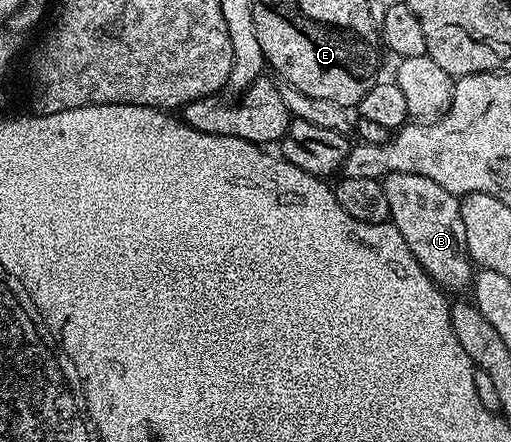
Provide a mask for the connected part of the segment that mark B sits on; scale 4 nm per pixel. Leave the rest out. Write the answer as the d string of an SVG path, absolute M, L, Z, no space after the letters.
M389 174L381 179L384 196L388 196L390 221L404 236L404 241L424 268L424 272L434 281L434 285L451 295L461 290L469 291L476 273L475 263L470 260L464 236L464 220L460 216L459 195L440 188L428 176L415 174Z

